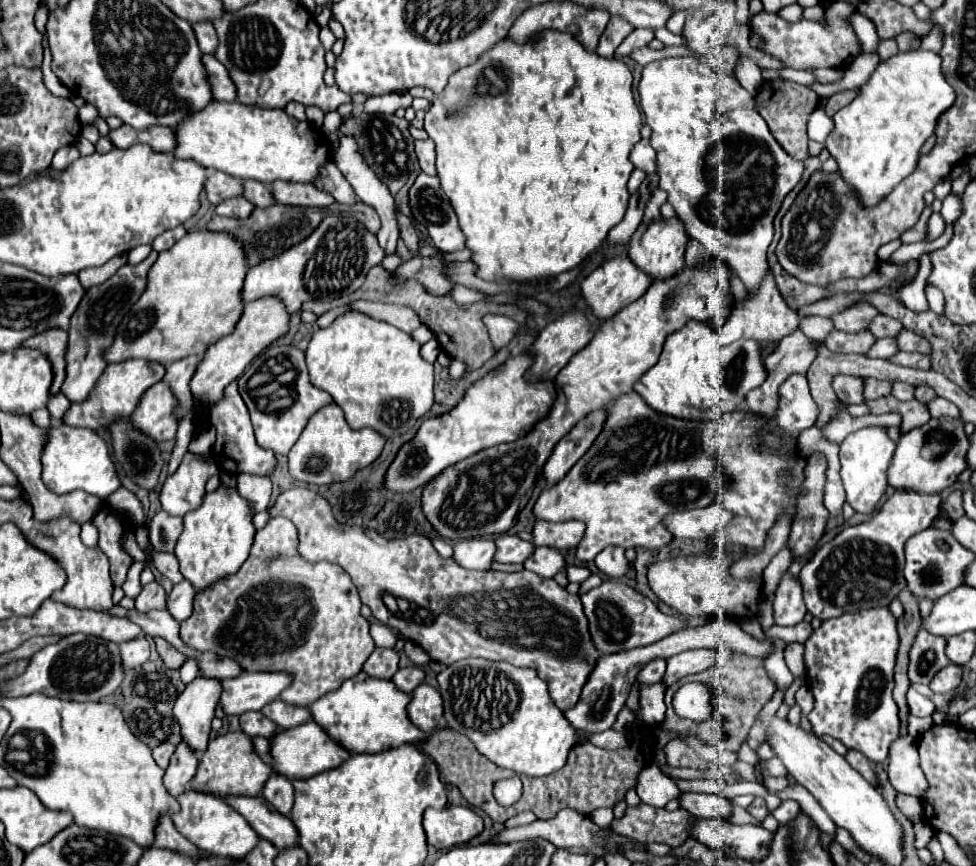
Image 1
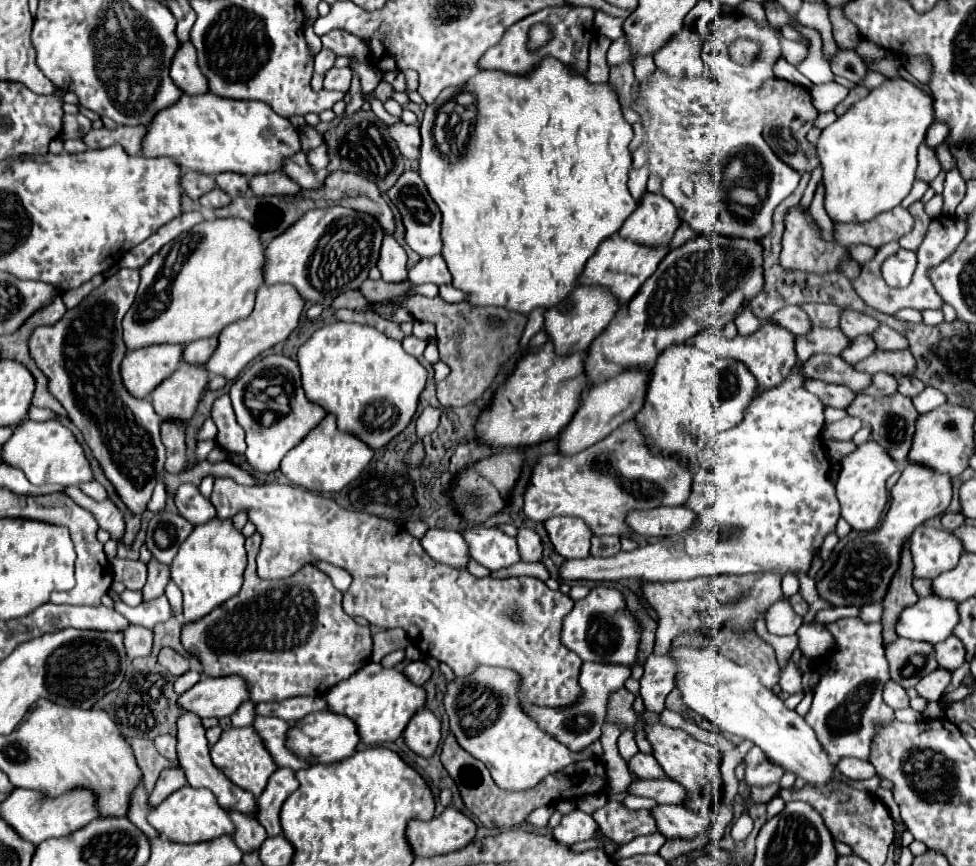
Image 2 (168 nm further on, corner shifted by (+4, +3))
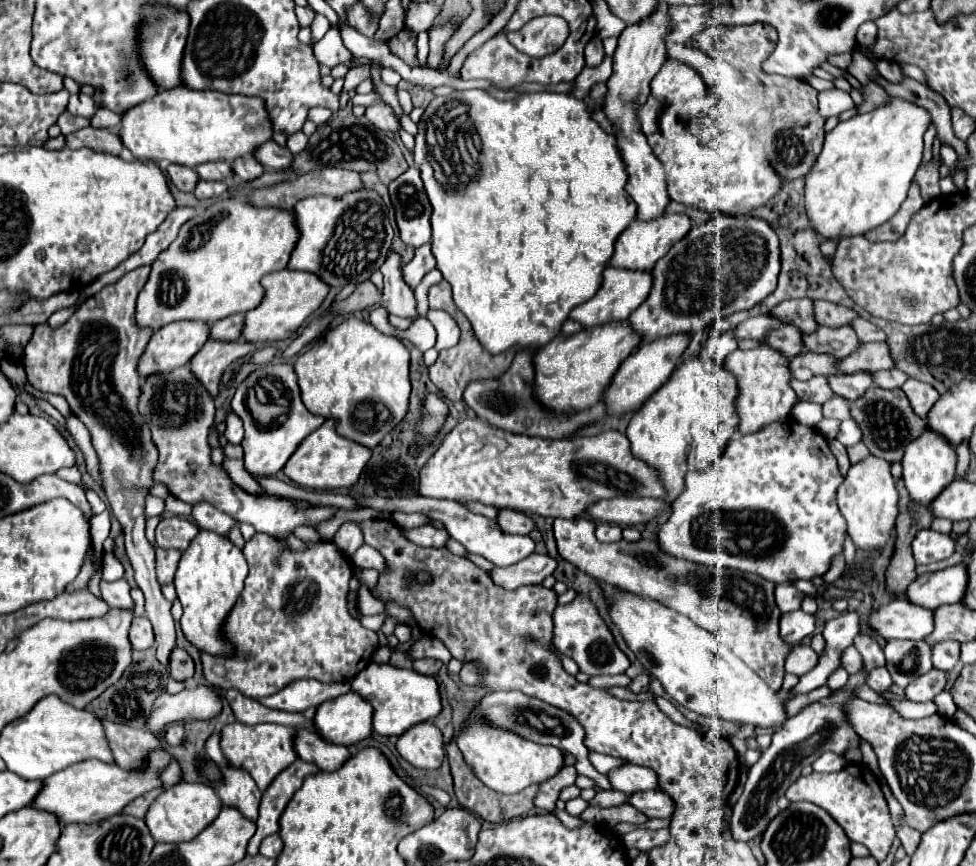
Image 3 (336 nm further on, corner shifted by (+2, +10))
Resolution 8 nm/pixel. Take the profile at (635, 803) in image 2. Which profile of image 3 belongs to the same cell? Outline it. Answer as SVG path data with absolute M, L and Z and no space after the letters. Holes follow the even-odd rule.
M616 789L598 791L596 797L590 801L590 805L598 805L598 807L614 807L614 805L624 805L624 803L628 803L628 795L616 791Z

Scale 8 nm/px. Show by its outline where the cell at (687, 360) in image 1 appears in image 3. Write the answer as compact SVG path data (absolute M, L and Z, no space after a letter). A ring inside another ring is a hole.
M690 355L682 359L670 379L632 417L626 429L632 453L660 471L668 491L666 501L674 501L684 491L684 475L688 471L704 471L720 457L726 443L738 435L732 401L736 401L736 379L732 373L718 367L712 359L702 361L698 355Z

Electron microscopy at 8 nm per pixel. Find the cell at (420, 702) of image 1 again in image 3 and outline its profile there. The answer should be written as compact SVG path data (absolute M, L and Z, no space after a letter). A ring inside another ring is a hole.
M422 721L400 735L398 753L420 769L438 769L444 759L444 739L432 721Z

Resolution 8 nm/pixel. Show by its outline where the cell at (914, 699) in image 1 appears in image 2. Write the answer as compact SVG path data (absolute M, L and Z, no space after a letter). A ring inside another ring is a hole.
M888 680L884 684L884 702L894 710L908 708L908 694L906 694L906 690L902 690L900 684L894 684L892 680Z

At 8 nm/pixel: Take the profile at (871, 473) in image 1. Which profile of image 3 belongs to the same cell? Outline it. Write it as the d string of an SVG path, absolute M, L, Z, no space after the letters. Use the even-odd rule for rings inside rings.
M868 455L866 459L852 465L844 483L836 493L836 501L838 501L840 513L848 523L848 533L854 545L862 549L882 547L888 541L890 529L894 527L894 521L898 515L898 491L890 475L890 463L880 461L880 457Z

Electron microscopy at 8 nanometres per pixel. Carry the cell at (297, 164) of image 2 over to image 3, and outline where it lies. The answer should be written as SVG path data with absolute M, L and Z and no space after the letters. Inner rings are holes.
M268 141L262 147L256 149L254 157L266 167L266 169L288 169L294 161L294 155L288 151L288 147L280 147L276 141Z

